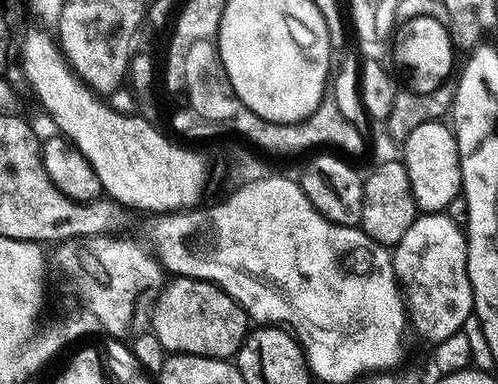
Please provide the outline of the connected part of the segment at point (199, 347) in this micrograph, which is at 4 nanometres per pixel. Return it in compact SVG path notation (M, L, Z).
M190 276L170 279L154 304L151 332L169 354L229 360L236 357L250 331L247 313L224 290L206 280Z

